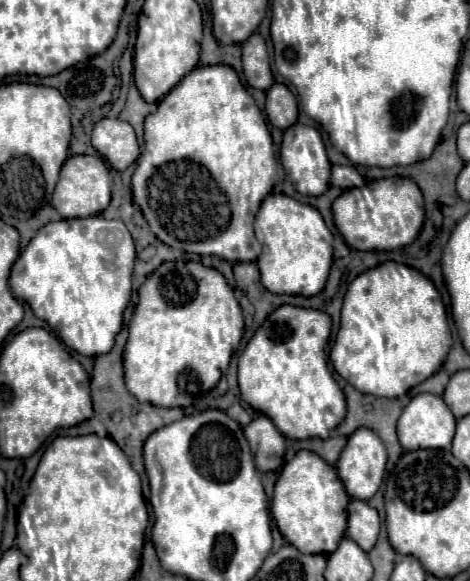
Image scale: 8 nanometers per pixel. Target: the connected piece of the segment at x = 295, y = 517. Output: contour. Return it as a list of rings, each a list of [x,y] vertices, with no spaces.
[[[299,450],[291,462],[287,462],[275,482],[271,514],[281,534],[303,554],[331,554],[339,546],[347,528],[347,504],[349,496],[339,480],[335,468],[321,456]]]

